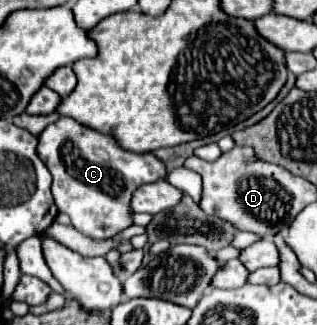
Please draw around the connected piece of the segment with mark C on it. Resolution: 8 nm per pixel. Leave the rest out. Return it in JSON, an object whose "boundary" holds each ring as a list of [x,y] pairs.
{"boundary":[[[61,117],[39,135],[37,153],[53,175],[53,197],[55,197],[57,209],[61,213],[67,213],[71,219],[71,225],[77,231],[89,235],[91,239],[111,239],[117,233],[131,227],[133,211],[129,203],[131,203],[133,191],[143,183],[153,183],[153,181],[165,179],[167,175],[165,163],[161,163],[161,159],[157,159],[153,153],[125,151],[123,147],[117,147],[117,141],[111,135],[99,135],[99,131],[93,131],[83,123],[75,123],[71,117]]]}

